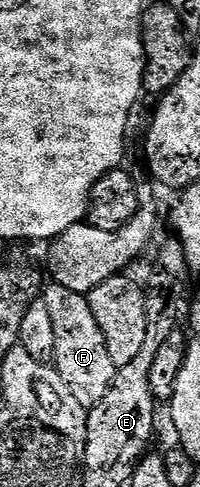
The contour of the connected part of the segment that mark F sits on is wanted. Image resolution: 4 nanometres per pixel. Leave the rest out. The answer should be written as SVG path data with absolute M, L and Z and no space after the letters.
M55 283L43 290L42 300L46 303L46 311L50 311L50 323L54 323L54 367L62 375L66 387L70 387L70 395L78 399L86 410L92 409L110 391L112 381L116 377L118 366L110 359L110 351L106 351L106 339L102 335L102 327L98 327L98 319L94 319L94 311L90 311L90 303L85 294L78 291L66 291L66 287Z

